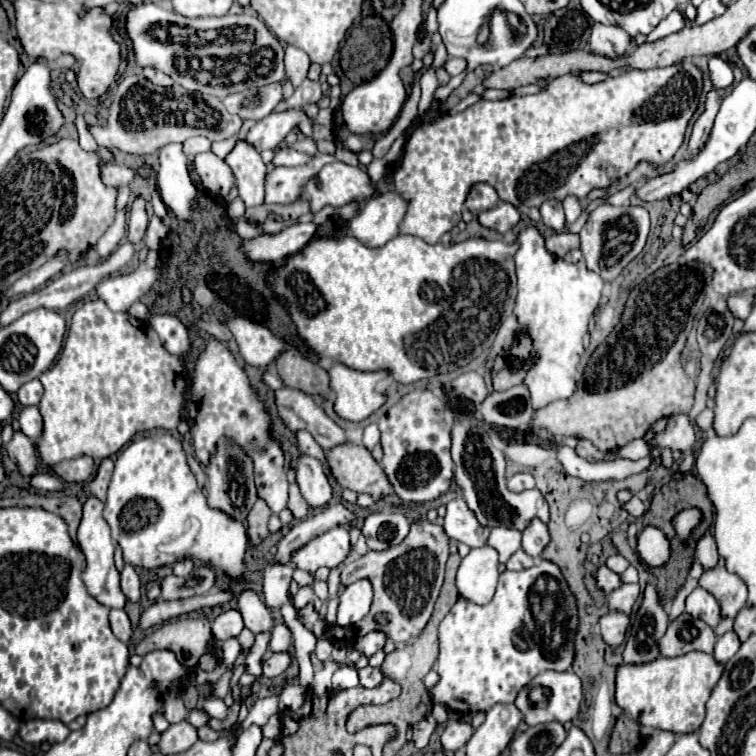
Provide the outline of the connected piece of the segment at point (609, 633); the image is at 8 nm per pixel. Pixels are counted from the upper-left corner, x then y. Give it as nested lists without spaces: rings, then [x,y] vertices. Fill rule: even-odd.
[[[606,613],[600,619],[602,637],[610,647],[620,647],[626,639],[626,629],[630,625],[630,617],[626,613]]]

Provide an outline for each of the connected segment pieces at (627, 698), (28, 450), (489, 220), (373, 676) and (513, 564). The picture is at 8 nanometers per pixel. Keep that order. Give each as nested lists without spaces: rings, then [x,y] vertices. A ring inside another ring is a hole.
[[[686,653],[684,657],[660,657],[644,665],[622,665],[616,675],[616,703],[642,723],[650,736],[657,729],[676,735],[694,733],[704,721],[704,703],[718,683],[724,665],[708,653]]]
[[[14,431],[12,441],[6,445],[8,457],[18,465],[18,471],[26,477],[30,477],[38,467],[38,457],[34,449],[34,441],[26,437],[22,431]]]
[[[500,203],[500,205],[496,205],[490,211],[478,213],[478,221],[480,221],[480,225],[484,225],[488,229],[494,229],[498,233],[506,233],[506,231],[510,231],[512,227],[518,225],[520,213],[516,211],[514,205]]]
[[[364,667],[364,669],[358,669],[360,673],[360,685],[362,687],[378,687],[384,679],[384,675],[380,673],[380,669],[374,669],[374,667]]]
[[[518,549],[512,557],[510,557],[510,561],[506,563],[506,569],[528,569],[528,567],[532,567],[534,565],[534,559],[530,557],[530,555],[526,555],[522,549]]]

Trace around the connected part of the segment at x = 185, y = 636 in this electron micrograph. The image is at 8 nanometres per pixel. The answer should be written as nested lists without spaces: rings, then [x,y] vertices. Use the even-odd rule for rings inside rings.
[[[180,619],[174,623],[164,623],[150,635],[146,635],[138,645],[136,653],[146,655],[154,649],[170,649],[176,653],[180,663],[196,667],[200,655],[208,651],[210,641],[210,623],[208,619]]]

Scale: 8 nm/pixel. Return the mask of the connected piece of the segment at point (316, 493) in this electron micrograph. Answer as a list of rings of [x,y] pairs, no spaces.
[[[304,453],[298,455],[294,471],[296,471],[296,483],[310,507],[318,509],[330,501],[332,489],[328,483],[328,475],[324,465],[316,457]]]

